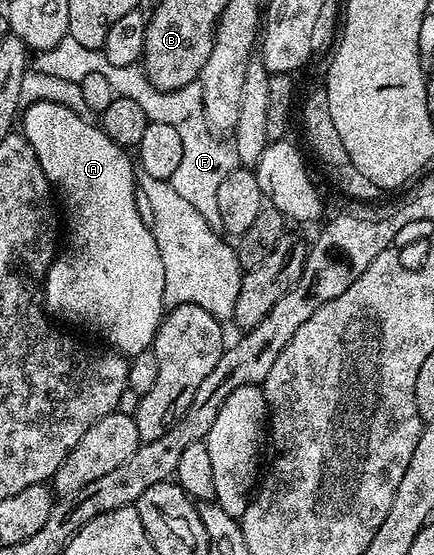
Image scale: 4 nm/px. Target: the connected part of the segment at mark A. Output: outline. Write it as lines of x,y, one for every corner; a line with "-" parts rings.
52,102
31,104
20,116
21,135
36,150
36,158
51,185
67,196
64,228
70,233
67,236
65,233
64,247
46,272
44,304
51,313
54,311
74,324
103,332
105,343
129,358
147,351
158,333
164,315
164,262
136,195
135,161
131,157
129,160
123,148
105,136
97,123
90,122
87,117
72,114
72,110

